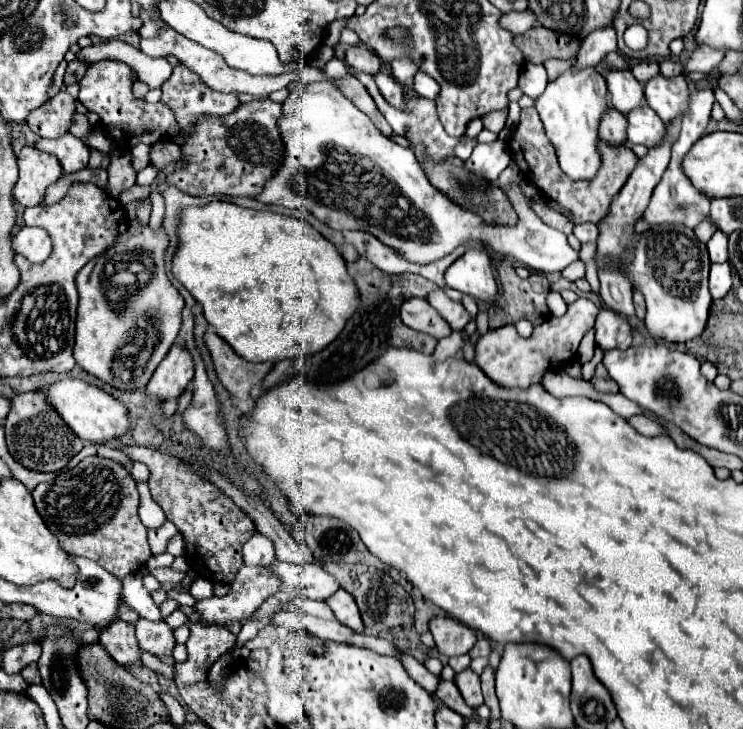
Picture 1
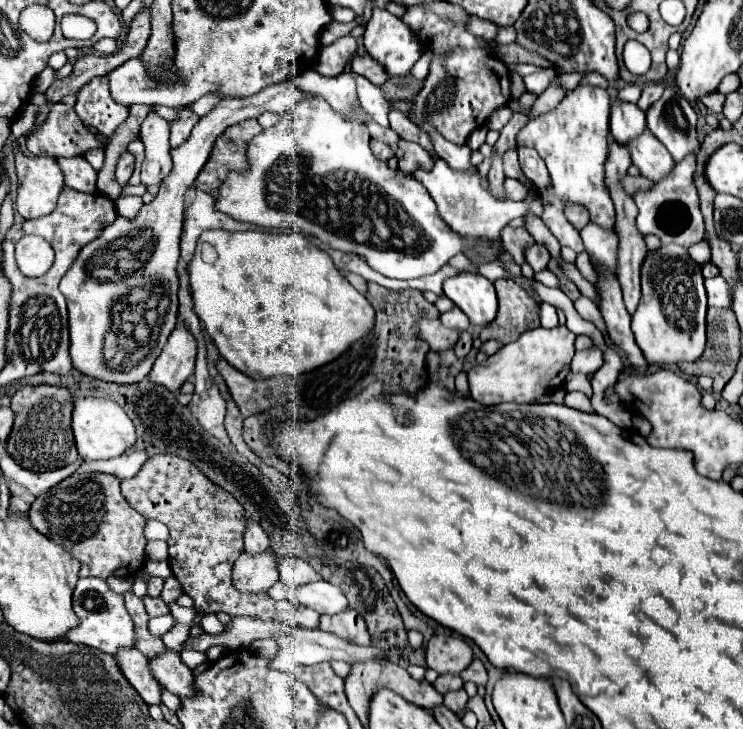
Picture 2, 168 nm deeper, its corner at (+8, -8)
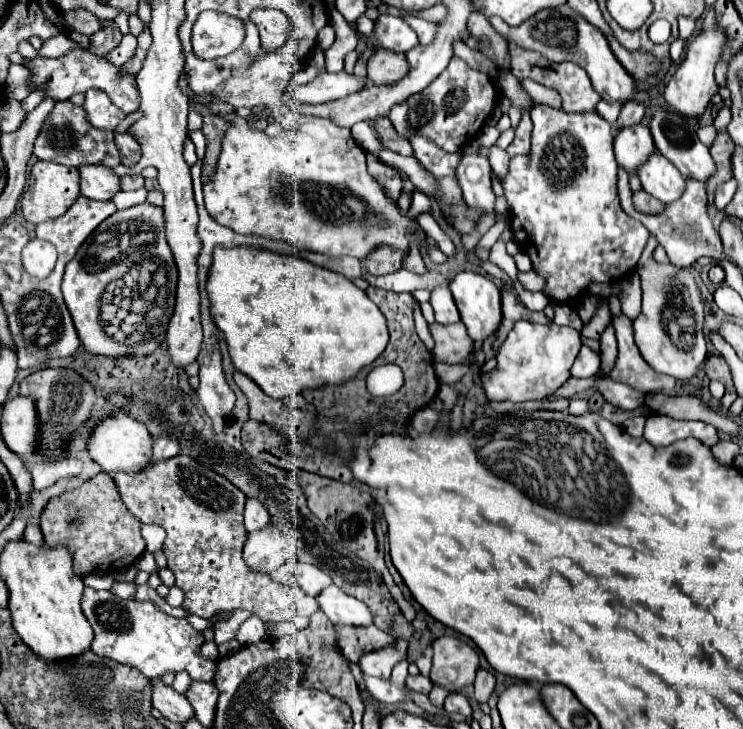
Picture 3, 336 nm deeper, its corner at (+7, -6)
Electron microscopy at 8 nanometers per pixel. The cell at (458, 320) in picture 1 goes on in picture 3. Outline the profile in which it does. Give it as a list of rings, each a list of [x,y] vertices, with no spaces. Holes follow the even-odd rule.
[[[443,286],[443,290],[433,290],[429,302],[433,304],[435,320],[439,324],[453,324],[453,322],[461,320],[459,310],[457,310],[457,306],[453,302],[453,294],[451,294],[449,286]]]

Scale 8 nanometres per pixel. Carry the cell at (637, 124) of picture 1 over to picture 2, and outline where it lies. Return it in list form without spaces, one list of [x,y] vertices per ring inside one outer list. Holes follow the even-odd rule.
[[[644,130],[642,136],[628,144],[628,152],[632,154],[632,164],[640,170],[640,176],[646,176],[652,182],[658,182],[670,174],[674,168],[672,156],[654,140],[650,130]]]

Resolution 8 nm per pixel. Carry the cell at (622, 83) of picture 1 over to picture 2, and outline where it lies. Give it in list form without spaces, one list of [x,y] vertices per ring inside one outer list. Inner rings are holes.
[[[612,102],[610,132],[618,144],[628,146],[628,142],[638,138],[644,130],[646,130],[646,116],[642,110],[638,110],[636,104]]]

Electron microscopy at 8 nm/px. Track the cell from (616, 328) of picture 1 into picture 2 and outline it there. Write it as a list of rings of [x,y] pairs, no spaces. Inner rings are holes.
[[[592,346],[588,350],[582,350],[582,352],[576,352],[576,356],[572,358],[572,364],[570,364],[570,370],[572,372],[582,372],[582,374],[594,374],[600,366],[602,366],[602,350]]]

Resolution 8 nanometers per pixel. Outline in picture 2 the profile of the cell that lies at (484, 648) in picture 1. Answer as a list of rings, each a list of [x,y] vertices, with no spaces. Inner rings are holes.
[[[474,660],[462,674],[462,680],[470,680],[470,682],[474,682],[476,686],[486,686],[486,680],[488,680],[488,674],[486,674],[486,668],[484,668],[484,664],[480,662],[480,660]]]

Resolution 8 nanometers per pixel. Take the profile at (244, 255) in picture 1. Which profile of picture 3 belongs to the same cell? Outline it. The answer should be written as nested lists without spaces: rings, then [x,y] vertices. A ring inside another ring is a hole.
[[[217,246],[213,250],[213,262],[211,262],[209,276],[207,276],[207,296],[211,300],[211,306],[209,306],[211,318],[213,318],[215,326],[225,334],[225,342],[227,342],[227,350],[229,350],[229,356],[233,360],[233,366],[239,372],[247,374],[265,394],[271,394],[271,398],[293,396],[293,394],[299,394],[303,388],[319,388],[319,386],[325,386],[325,384],[341,384],[341,382],[353,378],[363,366],[371,364],[385,350],[385,346],[389,342],[389,332],[387,332],[387,324],[385,324],[385,318],[383,318],[381,310],[377,308],[375,302],[369,300],[369,296],[361,288],[357,288],[343,274],[331,272],[327,268],[315,266],[307,260],[301,260],[301,258],[295,258],[295,256],[289,256],[289,254],[259,250],[255,246],[235,246],[235,248]]]

